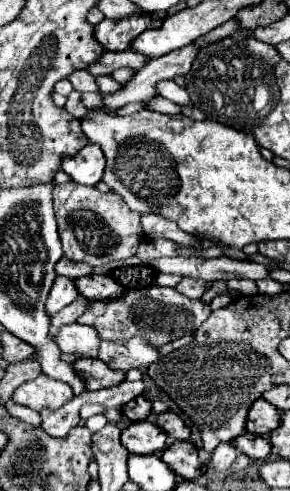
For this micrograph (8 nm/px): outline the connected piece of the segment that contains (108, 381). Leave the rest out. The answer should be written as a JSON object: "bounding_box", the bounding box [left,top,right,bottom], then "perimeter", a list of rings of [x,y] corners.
{"bounding_box":[74,358,124,390],"perimeter":[[[78,358],[74,362],[74,372],[80,374],[80,378],[86,380],[88,390],[100,390],[100,388],[110,388],[116,386],[124,380],[124,372],[108,368],[100,360],[90,360],[90,358]]]}

